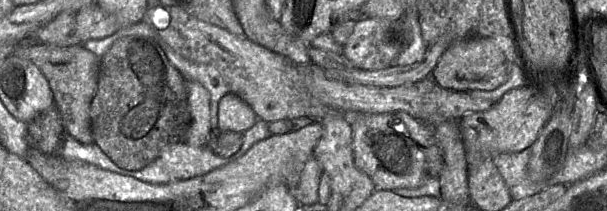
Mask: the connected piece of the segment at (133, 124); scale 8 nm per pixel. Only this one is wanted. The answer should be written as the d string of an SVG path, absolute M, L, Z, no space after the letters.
M144 23L124 28L105 54L100 57L96 93L90 108L94 143L118 167L137 171L152 164L170 146L183 143L191 122L187 80L170 62L156 31Z

